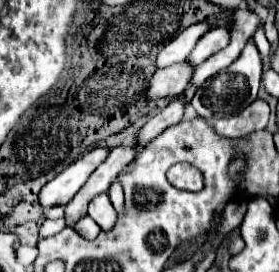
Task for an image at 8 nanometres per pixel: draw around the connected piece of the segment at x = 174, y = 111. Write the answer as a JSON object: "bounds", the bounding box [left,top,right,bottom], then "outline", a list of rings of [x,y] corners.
{"bounds":[138,97,186,149],"outline":[[[176,97],[172,99],[162,111],[158,111],[138,133],[138,149],[142,149],[148,141],[152,141],[156,135],[160,135],[160,131],[164,131],[166,127],[178,123],[184,115],[184,109],[186,109],[186,101]]]}

